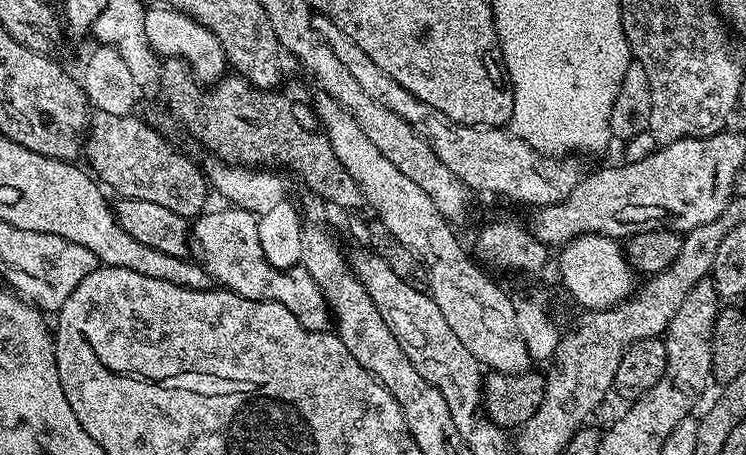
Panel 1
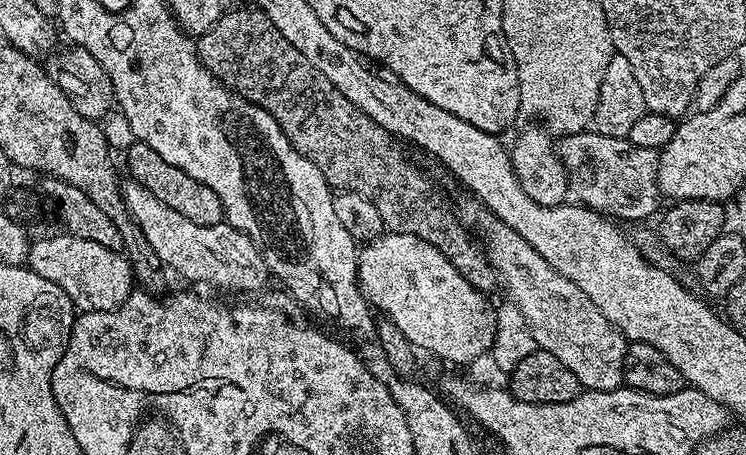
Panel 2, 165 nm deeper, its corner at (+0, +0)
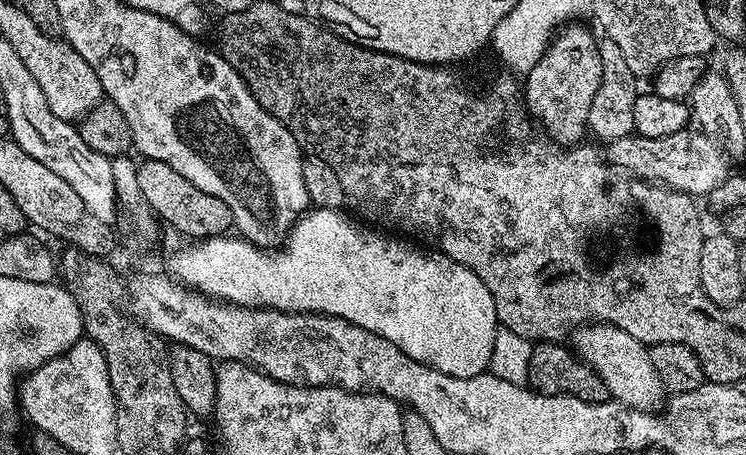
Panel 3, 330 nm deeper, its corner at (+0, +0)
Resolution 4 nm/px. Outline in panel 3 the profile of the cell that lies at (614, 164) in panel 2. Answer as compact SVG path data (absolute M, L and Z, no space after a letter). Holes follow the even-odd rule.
M685 130L666 138L642 138L635 134L611 141L606 148L609 164L633 177L659 182L675 192L685 192L693 198L707 197L708 193L727 180L730 175L729 157L717 141L703 131Z

